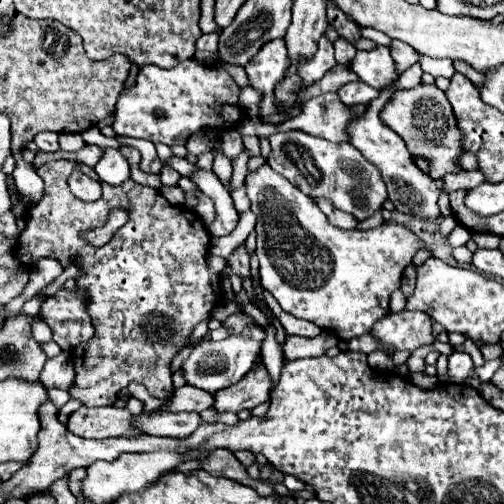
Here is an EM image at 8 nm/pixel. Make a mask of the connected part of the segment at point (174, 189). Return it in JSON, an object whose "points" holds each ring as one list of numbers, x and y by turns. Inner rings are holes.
{"points":[[161,186,159,192,161,192,173,206,183,206,183,202,185,202,185,192,181,192,179,186]]}

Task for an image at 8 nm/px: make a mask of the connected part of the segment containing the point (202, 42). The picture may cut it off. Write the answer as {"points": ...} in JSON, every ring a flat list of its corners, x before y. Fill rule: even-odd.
{"points":[[213,32,213,34,203,34,203,36,197,40,195,48,197,48,197,50,209,50,209,52,215,52,215,50,217,50,217,38,219,38,217,32]]}

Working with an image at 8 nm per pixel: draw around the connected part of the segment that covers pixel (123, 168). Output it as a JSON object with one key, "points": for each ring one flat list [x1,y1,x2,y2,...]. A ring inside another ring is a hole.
{"points":[[105,148,103,158,95,166,95,172,103,182,113,186,119,186,131,178,131,166,117,148]]}

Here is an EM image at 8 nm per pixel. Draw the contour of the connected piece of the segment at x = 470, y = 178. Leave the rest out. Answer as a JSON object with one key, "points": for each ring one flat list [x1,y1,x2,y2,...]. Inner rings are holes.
{"points":[[479,170,451,172,451,174,445,174,441,180,443,180,443,190,441,190,441,196,439,196,441,216,453,216,453,210,449,206,449,194,451,192,455,192,455,190,471,190,471,188,485,182,485,178,481,176]]}

